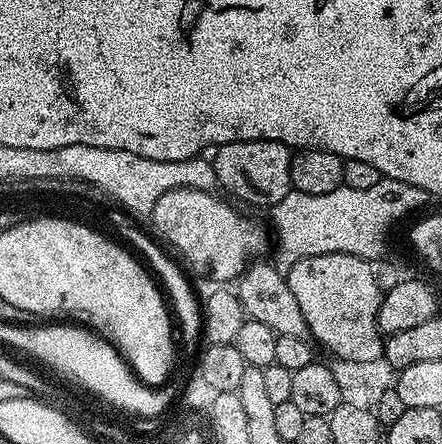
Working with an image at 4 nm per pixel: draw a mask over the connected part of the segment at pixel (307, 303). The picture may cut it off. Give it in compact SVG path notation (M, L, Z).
M317 254L309 258L301 258L296 264L286 269L285 275L289 282L289 290L293 290L297 302L301 305L301 314L305 314L305 322L311 331L311 340L314 341L320 349L322 349L321 347L328 348L333 354L331 355L332 357L340 360L348 360L349 362L373 362L374 360L380 359L383 355L385 333L379 328L379 307L383 301L384 289L382 287L379 288L379 280L375 277L375 272L371 268L374 268L372 261L363 260L359 256L354 256L353 254Z

